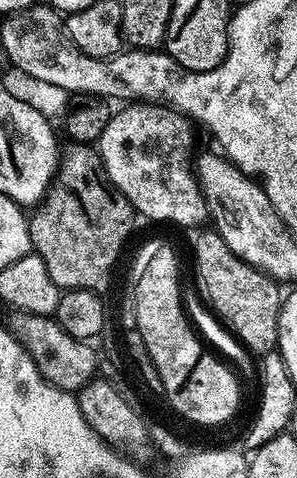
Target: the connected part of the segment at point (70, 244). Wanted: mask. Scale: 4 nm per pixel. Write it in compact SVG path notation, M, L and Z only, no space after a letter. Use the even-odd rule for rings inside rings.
M74 146L71 147L70 156L63 157L58 168L58 174L55 177L54 184L51 185L50 192L47 193L47 198L40 204L29 217L30 221L30 247L40 258L44 258L44 266L48 266L48 274L52 277L52 282L56 282L56 286L60 290L88 290L99 294L105 293L105 288L110 284L110 275L114 272L114 263L118 260L118 255L122 252L122 247L126 244L126 239L130 236L130 231L134 228L134 220L136 221L136 213L134 207L128 202L128 198L124 198L124 194L119 190L114 183L108 178L106 168L102 164L102 158L97 151L90 146Z

